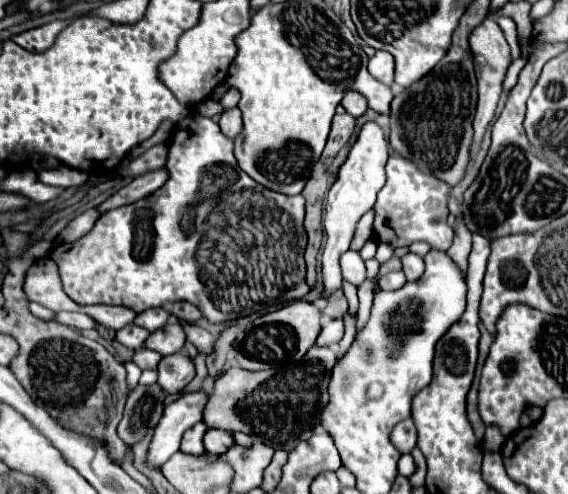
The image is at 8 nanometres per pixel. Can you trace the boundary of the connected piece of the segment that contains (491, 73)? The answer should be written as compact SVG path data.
M487 19L479 27L475 27L475 31L469 37L469 45L471 45L471 53L475 57L475 73L477 73L477 83L479 83L479 103L477 103L477 113L473 119L475 133L473 133L473 143L471 143L471 161L473 161L481 149L483 135L495 115L495 109L497 109L497 103L501 97L501 81L511 63L511 53L509 53L509 45L505 41L503 29L493 19Z

